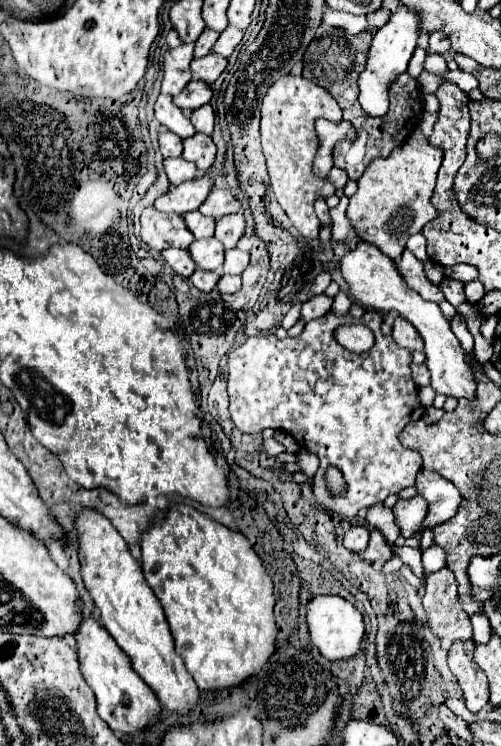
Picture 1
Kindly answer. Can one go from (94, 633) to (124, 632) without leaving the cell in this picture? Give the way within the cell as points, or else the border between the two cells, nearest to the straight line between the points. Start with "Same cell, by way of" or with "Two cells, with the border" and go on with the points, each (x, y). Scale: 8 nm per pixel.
Two cells, with the border (104, 626), (108, 633), (116, 640), (120, 649), (128, 655), (136, 673), (154, 690), (161, 703)

